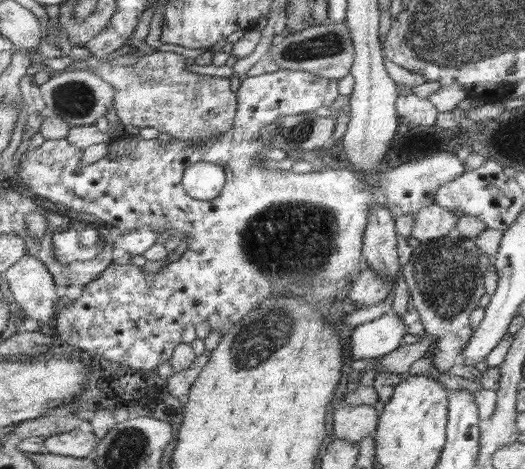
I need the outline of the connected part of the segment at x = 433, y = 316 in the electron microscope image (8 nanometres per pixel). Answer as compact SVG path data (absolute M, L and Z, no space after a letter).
M447 236L419 241L413 259L402 268L412 304L419 312L425 334L436 337L436 346L429 351L433 365L439 373L447 374L450 367L460 363L470 344L475 328L470 326L470 314L478 308L484 292L484 274L492 269L494 256L481 250L475 239L458 241Z

